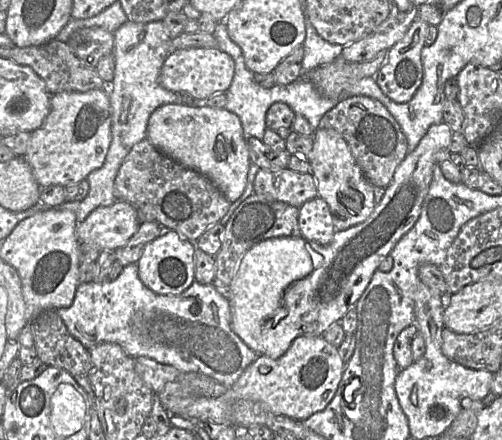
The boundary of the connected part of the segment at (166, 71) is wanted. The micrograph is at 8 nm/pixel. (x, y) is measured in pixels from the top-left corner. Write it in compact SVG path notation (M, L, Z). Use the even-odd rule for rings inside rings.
M218 47L176 49L168 54L162 65L160 83L174 93L189 94L195 99L208 99L227 91L234 77L234 67L233 58Z

